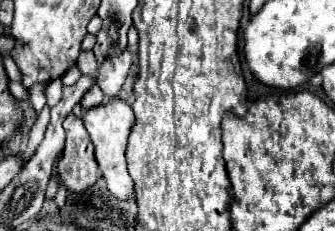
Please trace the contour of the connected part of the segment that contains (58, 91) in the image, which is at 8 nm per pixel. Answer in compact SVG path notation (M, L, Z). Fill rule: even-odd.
M55 78L47 86L47 104L53 108L63 98L63 80Z

